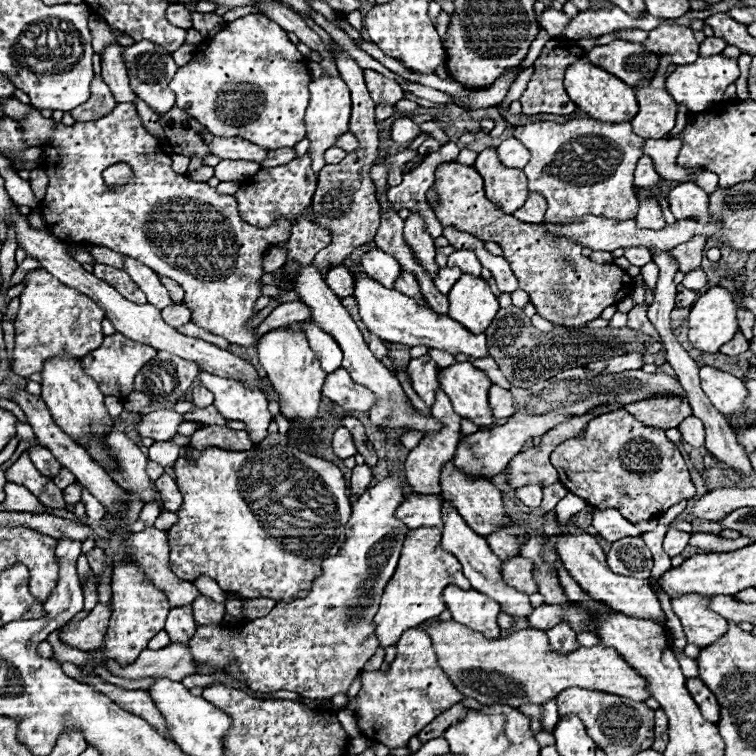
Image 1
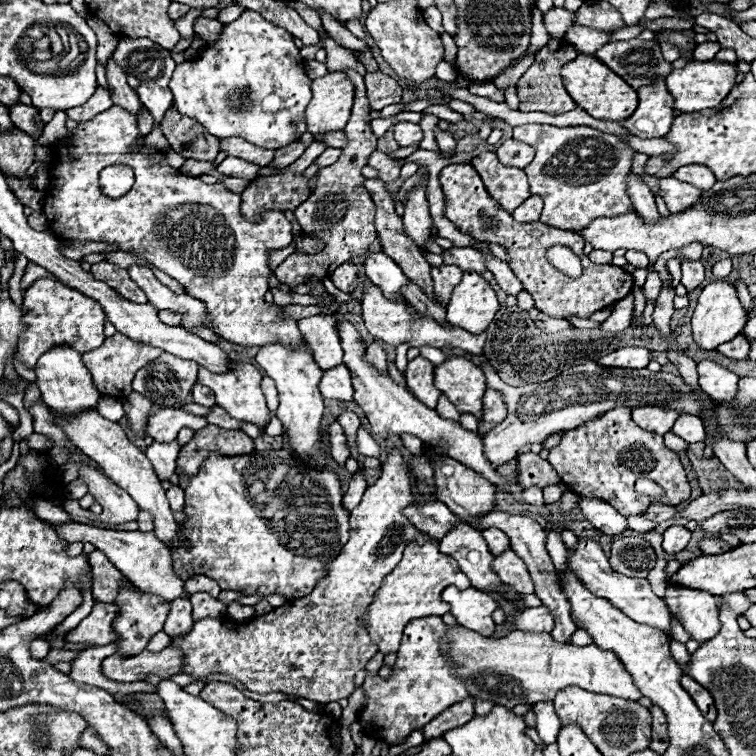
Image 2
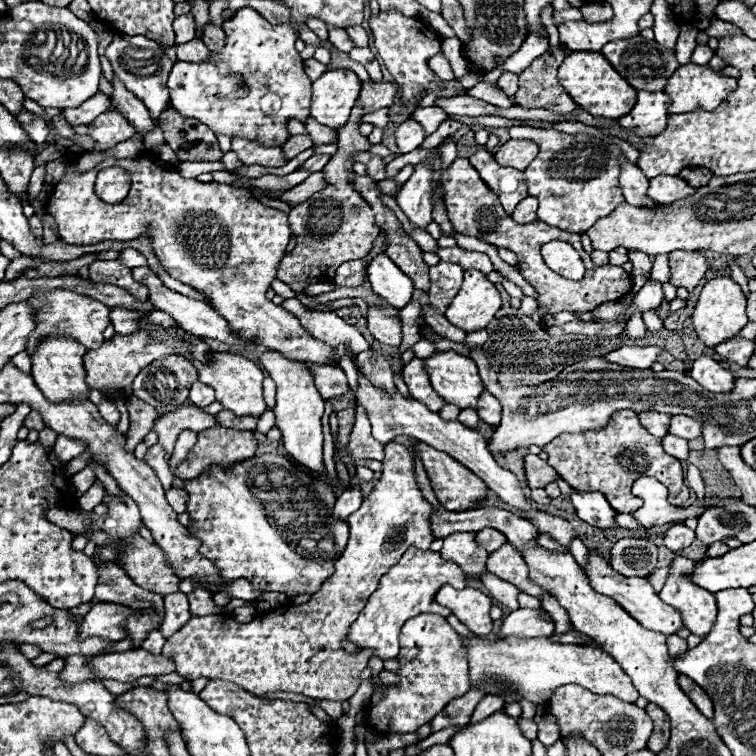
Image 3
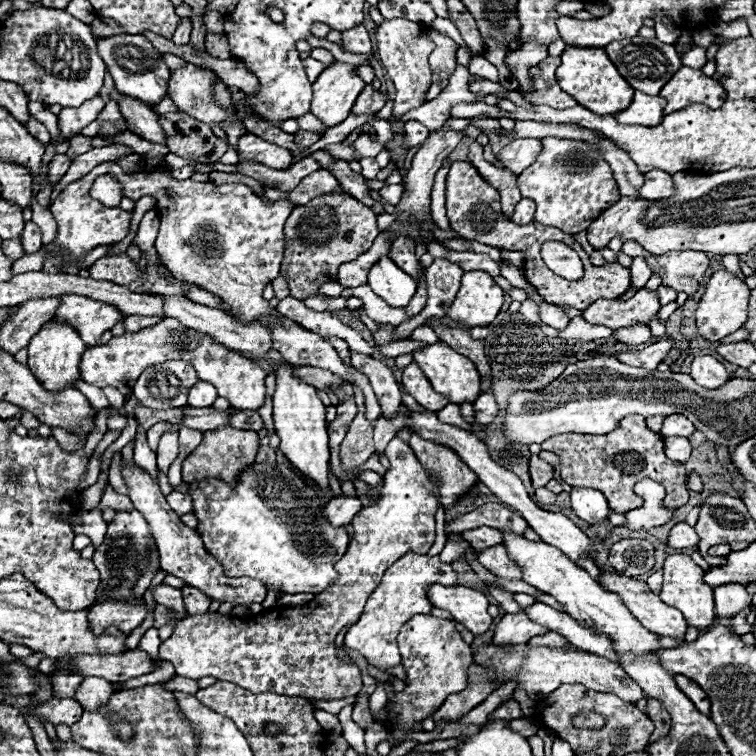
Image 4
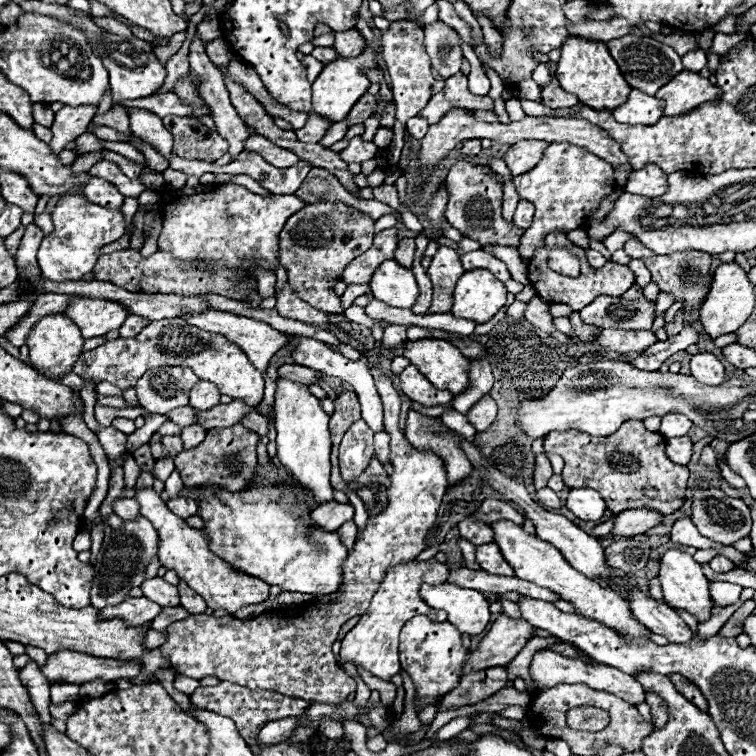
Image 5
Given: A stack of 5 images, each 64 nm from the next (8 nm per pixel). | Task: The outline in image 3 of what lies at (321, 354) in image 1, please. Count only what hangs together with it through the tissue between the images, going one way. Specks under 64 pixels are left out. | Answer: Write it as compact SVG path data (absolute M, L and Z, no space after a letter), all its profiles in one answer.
M286 298L282 302L282 308L294 314L314 338L324 340L334 352L338 344L348 344L354 354L370 350L370 344L364 340L364 336L334 312L312 312L298 298Z

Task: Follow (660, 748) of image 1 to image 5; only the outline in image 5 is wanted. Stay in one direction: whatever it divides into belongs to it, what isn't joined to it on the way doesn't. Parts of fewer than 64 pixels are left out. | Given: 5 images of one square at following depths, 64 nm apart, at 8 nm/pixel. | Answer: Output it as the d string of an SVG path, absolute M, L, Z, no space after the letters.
M646 692L646 704L650 706L650 712L656 720L656 728L664 728L666 720L668 720L668 712L666 712L666 704L662 696L656 696L654 692Z

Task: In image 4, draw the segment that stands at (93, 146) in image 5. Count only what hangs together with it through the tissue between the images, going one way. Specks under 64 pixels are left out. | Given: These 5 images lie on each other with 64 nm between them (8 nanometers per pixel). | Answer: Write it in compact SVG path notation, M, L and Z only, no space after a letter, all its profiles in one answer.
M76 134L76 136L72 136L70 138L70 149L66 154L74 159L75 157L84 154L92 149L90 137L85 137L80 134Z

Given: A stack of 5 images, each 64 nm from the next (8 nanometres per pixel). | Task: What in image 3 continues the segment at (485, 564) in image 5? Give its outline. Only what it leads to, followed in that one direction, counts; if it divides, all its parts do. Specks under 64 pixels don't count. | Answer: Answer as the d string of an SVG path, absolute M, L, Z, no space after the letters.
M502 544L496 552L492 552L486 560L486 570L496 574L498 578L518 586L522 592L540 598L542 596L542 588L532 584L528 580L528 568L522 560L522 556L518 554L518 550L512 544Z

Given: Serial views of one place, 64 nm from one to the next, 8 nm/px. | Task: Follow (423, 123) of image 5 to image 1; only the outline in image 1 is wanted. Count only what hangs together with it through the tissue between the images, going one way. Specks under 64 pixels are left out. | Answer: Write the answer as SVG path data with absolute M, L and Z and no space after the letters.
M402 118L402 120L396 120L392 126L390 126L390 134L392 134L392 140L402 144L402 142L412 142L414 138L418 138L422 132L418 128L418 124L414 124L412 120L408 118Z

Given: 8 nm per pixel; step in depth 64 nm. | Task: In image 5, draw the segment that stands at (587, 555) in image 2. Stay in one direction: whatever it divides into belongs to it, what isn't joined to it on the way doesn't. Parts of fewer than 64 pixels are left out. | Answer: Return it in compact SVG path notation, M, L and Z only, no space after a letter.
M640 590L630 592L630 600L634 616L650 632L666 636L670 644L690 644L694 640L694 634L688 628L688 624L668 604L658 604L648 592Z

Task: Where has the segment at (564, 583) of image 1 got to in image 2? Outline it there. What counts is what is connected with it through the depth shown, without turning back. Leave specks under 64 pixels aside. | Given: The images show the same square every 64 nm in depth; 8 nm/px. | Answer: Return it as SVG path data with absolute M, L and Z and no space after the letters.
M548 532L546 534L546 550L548 550L550 558L552 558L554 567L563 572L566 562L566 546L564 546L562 536L558 532Z

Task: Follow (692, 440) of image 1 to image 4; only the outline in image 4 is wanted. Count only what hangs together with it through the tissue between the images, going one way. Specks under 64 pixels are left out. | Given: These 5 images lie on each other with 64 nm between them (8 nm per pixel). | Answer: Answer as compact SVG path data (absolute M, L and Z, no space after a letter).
M672 414L672 416L668 416L668 418L664 420L660 434L662 434L664 438L668 438L668 436L684 436L684 438L688 438L694 430L696 430L694 424L692 424L686 416Z

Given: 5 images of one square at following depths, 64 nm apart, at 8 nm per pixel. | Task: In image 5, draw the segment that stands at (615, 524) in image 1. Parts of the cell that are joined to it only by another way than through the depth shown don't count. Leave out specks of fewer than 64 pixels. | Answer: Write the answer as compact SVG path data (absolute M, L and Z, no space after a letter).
M572 488L566 498L566 508L584 522L598 522L606 510L606 504L592 488Z

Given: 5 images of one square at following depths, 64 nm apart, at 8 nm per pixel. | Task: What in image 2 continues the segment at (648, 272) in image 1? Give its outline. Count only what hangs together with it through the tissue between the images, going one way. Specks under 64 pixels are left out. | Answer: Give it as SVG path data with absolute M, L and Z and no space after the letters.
M652 270L652 272L648 274L648 278L646 278L644 288L642 288L642 292L644 292L644 296L646 296L646 302L656 304L656 298L660 296L660 290L662 290L662 280L660 280L658 274Z

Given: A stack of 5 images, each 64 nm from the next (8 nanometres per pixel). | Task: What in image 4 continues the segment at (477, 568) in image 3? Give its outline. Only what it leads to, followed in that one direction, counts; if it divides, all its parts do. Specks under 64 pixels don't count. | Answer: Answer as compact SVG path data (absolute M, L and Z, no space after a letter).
M450 536L448 542L446 542L446 546L444 546L444 550L438 554L438 558L443 563L451 563L456 558L464 558L468 546L470 544L462 536Z

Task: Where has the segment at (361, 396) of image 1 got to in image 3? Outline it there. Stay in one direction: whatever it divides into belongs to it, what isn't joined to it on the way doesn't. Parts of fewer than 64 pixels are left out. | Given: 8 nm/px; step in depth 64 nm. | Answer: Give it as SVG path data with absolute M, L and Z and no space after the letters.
M312 366L310 372L314 376L314 384L316 384L318 392L326 400L342 396L350 390L348 382L346 382L346 374L338 366Z

